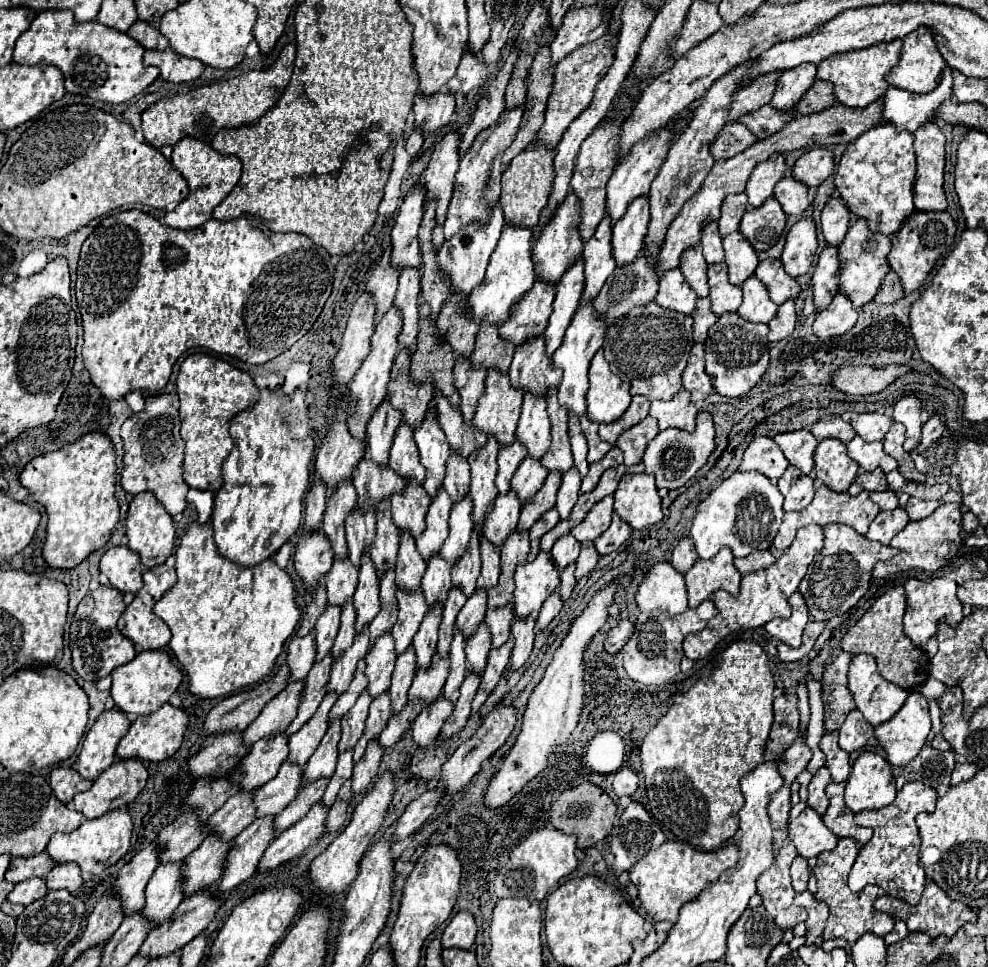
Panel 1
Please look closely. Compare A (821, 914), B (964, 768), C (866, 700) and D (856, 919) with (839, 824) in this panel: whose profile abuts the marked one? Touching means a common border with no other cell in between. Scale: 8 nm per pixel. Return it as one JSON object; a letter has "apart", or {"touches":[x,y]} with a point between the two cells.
{"A":"apart","B":"apart","C":"apart","D":{"touches":[850,838]}}

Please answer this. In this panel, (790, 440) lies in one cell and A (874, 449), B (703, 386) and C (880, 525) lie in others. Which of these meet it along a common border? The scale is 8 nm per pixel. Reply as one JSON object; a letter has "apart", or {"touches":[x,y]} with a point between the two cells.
{"A":"apart","B":"apart","C":"apart"}

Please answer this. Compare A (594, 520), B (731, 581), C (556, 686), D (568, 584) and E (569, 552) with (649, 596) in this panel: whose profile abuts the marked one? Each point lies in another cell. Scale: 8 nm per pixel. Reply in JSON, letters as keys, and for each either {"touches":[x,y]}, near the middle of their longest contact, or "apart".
{"A":"apart","B":{"touches":[686,591]},"C":"apart","D":"apart","E":"apart"}

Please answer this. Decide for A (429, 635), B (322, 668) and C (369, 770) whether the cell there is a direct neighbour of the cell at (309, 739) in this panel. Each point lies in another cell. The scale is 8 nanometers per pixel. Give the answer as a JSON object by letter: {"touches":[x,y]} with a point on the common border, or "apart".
{"A":"apart","B":{"touches":[311,716]},"C":"apart"}

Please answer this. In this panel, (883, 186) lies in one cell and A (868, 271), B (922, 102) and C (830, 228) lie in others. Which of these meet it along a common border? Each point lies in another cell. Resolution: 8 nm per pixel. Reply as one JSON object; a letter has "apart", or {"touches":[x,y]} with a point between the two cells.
{"A":{"touches":[870,229]},"B":{"touches":[896,129]},"C":{"touches":[846,206]}}

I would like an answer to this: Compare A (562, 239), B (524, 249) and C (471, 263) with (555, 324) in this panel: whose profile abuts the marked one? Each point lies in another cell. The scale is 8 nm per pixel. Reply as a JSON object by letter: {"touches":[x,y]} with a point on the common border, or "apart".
{"A":{"touches":[566,269]},"B":"apart","C":"apart"}

